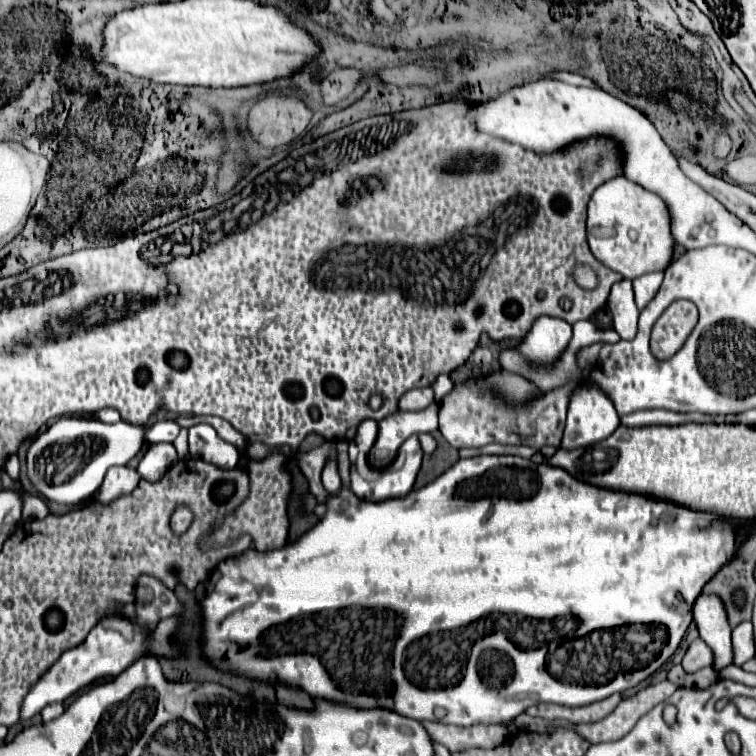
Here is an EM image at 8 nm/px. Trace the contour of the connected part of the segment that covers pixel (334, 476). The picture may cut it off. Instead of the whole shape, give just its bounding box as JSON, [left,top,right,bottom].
[323,462,341,492]

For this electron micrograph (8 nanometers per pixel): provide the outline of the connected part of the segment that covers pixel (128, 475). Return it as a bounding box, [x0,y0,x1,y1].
[95,466,141,502]

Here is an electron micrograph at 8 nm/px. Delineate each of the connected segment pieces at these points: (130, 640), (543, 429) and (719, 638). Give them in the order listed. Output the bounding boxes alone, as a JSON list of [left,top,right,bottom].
[[21,604,179,720],[439,384,575,450],[693,594,733,673]]

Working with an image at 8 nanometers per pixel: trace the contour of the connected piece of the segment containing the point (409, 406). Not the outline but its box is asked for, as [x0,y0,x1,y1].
[399,388,435,410]

